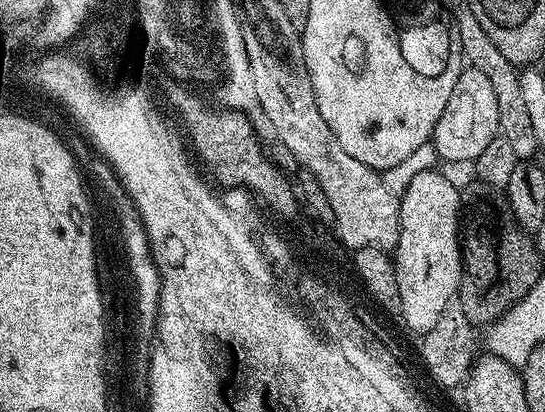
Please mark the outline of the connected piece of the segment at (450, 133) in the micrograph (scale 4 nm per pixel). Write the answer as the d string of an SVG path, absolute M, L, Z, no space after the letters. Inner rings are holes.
M466 65L459 80L455 80L455 88L447 100L447 108L443 108L443 116L439 116L439 124L435 124L433 129L431 141L438 159L476 163L479 152L483 152L483 148L487 148L487 144L498 137L499 128L498 101L495 100L489 79L477 68Z

